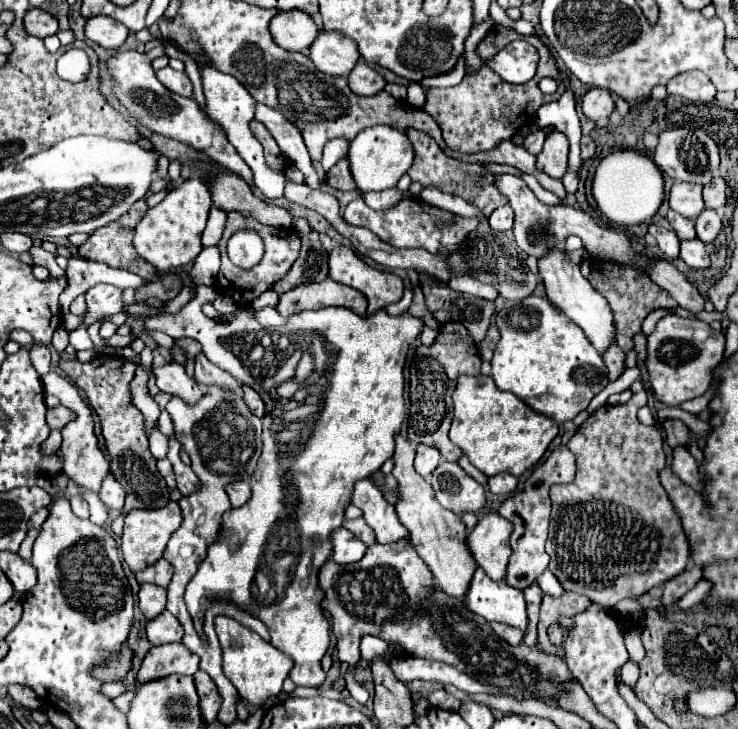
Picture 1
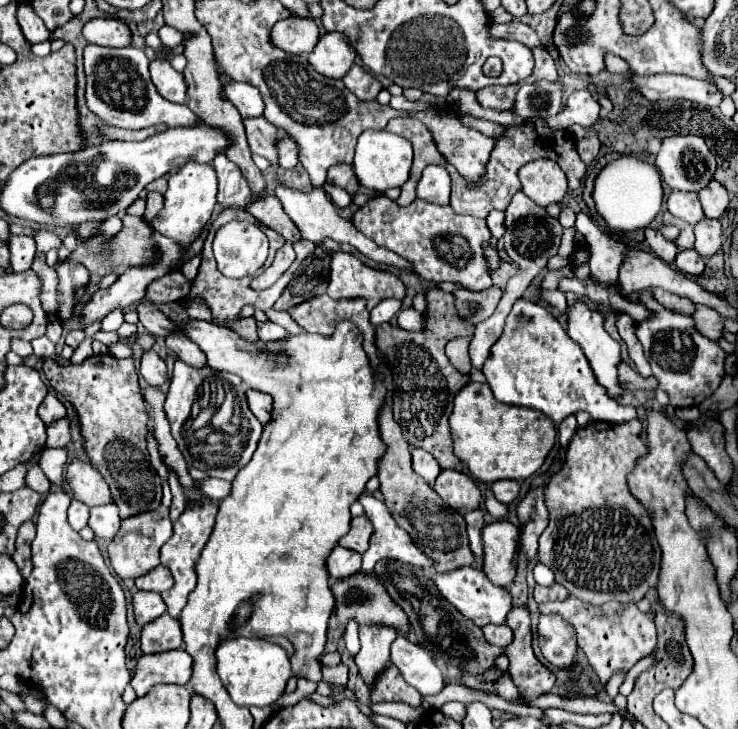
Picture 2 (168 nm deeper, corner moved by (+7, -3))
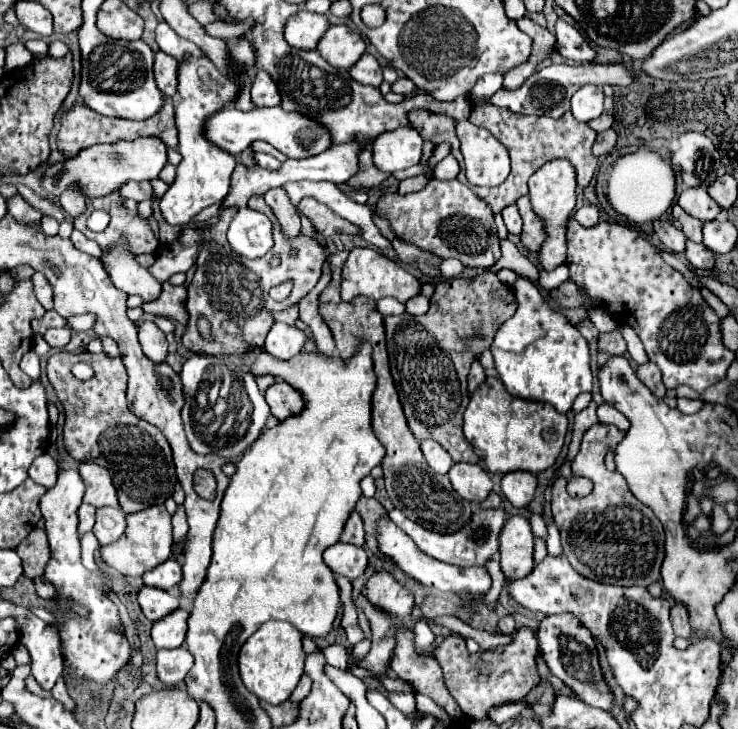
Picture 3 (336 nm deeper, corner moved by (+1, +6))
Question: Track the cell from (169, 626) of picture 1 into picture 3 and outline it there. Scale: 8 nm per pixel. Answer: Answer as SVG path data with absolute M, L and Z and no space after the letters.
M179 608L175 614L169 614L167 618L161 618L153 624L151 638L157 648L177 648L183 644L187 634L187 618L189 612Z

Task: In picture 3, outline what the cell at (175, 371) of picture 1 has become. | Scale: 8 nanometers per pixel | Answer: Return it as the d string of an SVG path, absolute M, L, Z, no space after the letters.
M145 320L143 324L139 324L139 342L141 342L141 348L147 354L147 358L153 358L155 362L165 360L165 356L167 356L167 338L157 328L155 322Z

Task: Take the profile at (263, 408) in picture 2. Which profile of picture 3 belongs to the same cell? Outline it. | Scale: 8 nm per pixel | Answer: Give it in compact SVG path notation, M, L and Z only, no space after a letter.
M275 382L265 392L265 398L271 408L271 414L279 420L295 416L305 408L305 400L303 400L301 392L295 390L293 386L289 386L287 382Z

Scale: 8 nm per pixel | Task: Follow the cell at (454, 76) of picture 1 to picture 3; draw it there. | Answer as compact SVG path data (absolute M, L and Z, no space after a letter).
M400 76L391 86L391 90L397 94L407 95L416 89L415 84L405 76Z

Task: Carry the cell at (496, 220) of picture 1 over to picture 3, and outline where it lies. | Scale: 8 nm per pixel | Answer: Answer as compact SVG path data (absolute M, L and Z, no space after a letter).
M507 206L503 210L503 220L505 220L509 234L521 234L521 216L519 216L517 206Z

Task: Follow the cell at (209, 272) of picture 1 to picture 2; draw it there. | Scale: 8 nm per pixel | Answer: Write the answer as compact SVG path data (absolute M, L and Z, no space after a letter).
M173 271L171 275L159 277L157 281L149 283L145 299L151 301L151 303L155 303L155 305L177 301L177 299L187 297L189 291L191 291L191 287L193 287L191 279L187 279L181 271Z

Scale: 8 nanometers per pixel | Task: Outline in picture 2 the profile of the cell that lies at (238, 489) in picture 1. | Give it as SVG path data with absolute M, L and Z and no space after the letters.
M207 477L207 479L201 479L201 481L195 481L195 489L199 493L203 493L205 497L209 497L211 501L223 501L231 493L231 483L223 481L223 479Z

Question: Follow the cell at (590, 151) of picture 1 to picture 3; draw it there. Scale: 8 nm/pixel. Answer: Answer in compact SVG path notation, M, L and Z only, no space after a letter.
M611 128L605 130L605 132L599 132L599 134L597 134L597 140L595 140L595 144L593 144L593 154L595 154L595 156L605 156L605 154L609 154L609 152L613 150L615 142L617 142L617 134L615 134Z

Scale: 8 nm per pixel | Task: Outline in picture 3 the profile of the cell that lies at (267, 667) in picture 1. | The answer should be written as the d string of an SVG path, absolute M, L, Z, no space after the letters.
M277 620L265 622L255 634L251 634L239 652L239 672L247 690L269 704L281 704L289 700L303 674L305 652L301 640L303 634L293 624Z

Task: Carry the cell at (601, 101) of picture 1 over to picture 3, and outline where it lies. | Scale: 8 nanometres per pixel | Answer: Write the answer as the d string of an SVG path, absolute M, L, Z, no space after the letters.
M593 84L579 88L573 94L571 110L579 122L589 122L589 120L601 116L601 112L603 112L603 90L599 86L593 86Z

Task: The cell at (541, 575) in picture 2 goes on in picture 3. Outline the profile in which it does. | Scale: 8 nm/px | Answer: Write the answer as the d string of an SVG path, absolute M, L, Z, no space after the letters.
M549 518L545 524L547 524L547 530L549 530L549 538L547 538L547 552L549 552L549 556L561 554L561 536L559 536L559 528L555 526L553 518Z

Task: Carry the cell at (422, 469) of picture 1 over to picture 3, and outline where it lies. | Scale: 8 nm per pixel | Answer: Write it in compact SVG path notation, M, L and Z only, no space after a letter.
M423 440L421 442L421 450L425 454L427 464L437 472L437 474L447 474L449 468L453 466L451 454L435 440Z

